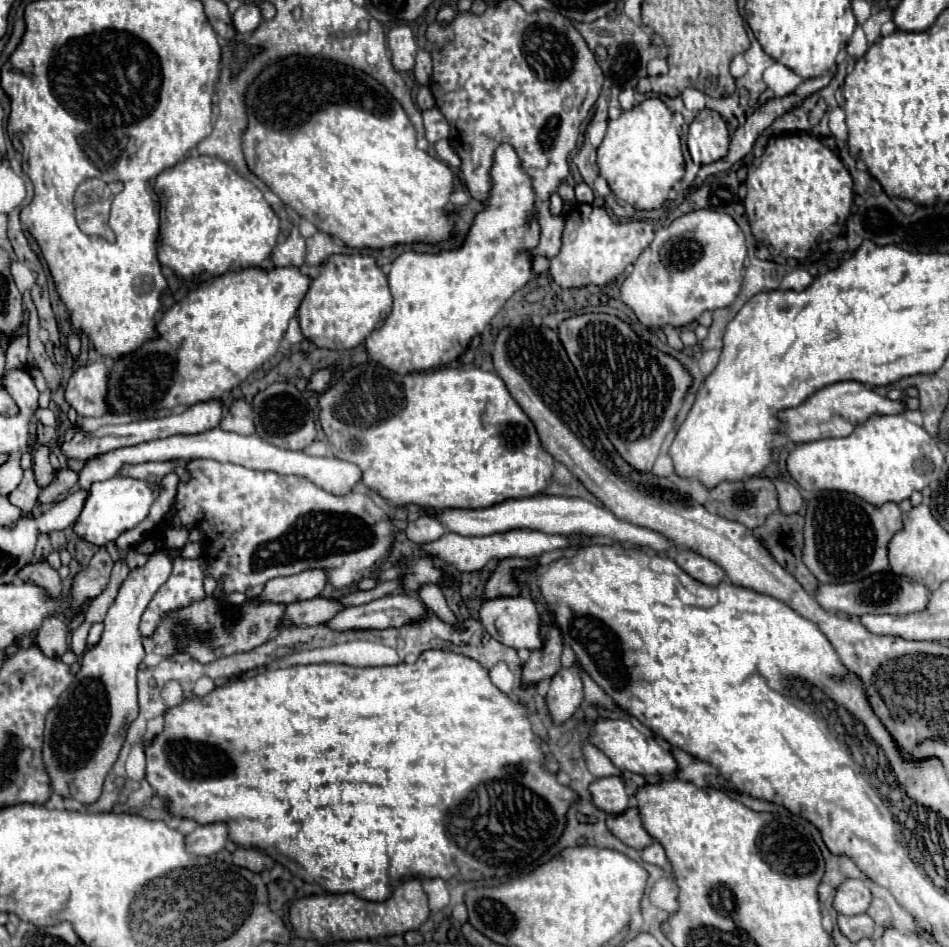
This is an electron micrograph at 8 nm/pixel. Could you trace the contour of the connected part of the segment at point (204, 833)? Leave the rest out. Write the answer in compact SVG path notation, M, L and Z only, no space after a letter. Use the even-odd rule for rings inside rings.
M206 824L198 826L194 832L186 836L186 852L196 856L212 856L218 854L228 838L226 824Z

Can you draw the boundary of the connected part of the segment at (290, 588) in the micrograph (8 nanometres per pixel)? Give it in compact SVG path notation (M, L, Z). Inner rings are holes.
M310 568L294 576L270 580L262 592L262 600L274 600L284 604L292 604L294 600L310 600L310 596L318 596L326 584L328 570Z

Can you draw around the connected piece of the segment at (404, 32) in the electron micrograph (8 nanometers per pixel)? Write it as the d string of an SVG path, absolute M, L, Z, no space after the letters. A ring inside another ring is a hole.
M394 26L388 34L388 46L392 50L392 66L398 72L408 72L414 68L416 58L416 40L408 26Z

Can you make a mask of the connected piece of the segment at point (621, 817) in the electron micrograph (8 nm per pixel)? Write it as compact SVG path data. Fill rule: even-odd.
M628 808L622 814L608 816L606 826L618 840L622 840L630 848L642 850L642 848L646 848L646 846L650 846L654 842L652 836L644 830L636 808Z

